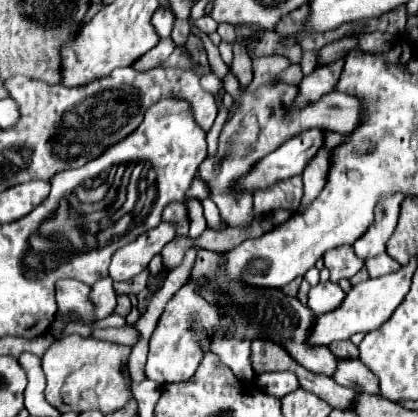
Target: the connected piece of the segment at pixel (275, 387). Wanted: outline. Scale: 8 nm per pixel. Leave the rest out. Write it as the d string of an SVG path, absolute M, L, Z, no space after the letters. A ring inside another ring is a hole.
M263 372L263 374L257 374L253 378L253 382L265 394L271 394L275 398L283 398L285 394L299 388L299 382L297 382L295 374L289 374L289 372Z

